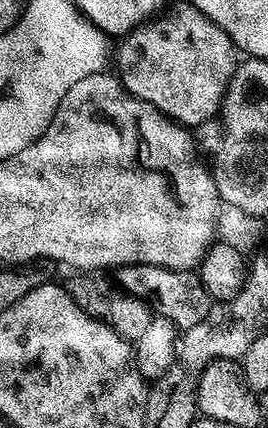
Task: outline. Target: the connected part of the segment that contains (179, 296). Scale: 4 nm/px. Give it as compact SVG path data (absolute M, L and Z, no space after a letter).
M133 263L127 267L117 268L116 275L119 285L122 286L119 288L125 294L147 303L155 315L172 321L172 325L177 327L179 332L192 329L192 325L200 325L200 321L208 317L212 300L193 270L173 271L160 265Z

